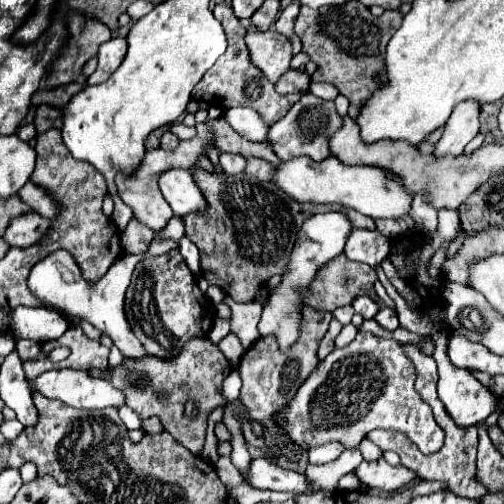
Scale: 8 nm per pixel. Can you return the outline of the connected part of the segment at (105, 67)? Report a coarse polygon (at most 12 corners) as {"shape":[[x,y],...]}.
{"shape":[[113,37],[99,47],[97,69],[87,85],[103,83],[123,61],[127,39]]}

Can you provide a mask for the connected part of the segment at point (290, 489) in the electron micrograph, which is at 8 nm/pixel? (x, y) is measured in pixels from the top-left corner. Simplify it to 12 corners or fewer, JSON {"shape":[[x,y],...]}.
{"shape":[[267,457],[253,459],[249,485],[311,493],[311,481]]}

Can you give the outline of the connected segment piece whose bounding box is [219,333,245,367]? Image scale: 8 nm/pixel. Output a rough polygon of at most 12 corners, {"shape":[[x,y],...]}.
{"shape":[[233,333],[219,341],[219,349],[233,367],[245,353]]}

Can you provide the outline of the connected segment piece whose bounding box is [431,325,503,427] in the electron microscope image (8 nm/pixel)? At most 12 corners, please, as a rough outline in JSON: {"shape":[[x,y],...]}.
{"shape":[[431,333],[437,391],[459,427],[483,423],[501,405],[467,369],[447,357],[449,333]]}

